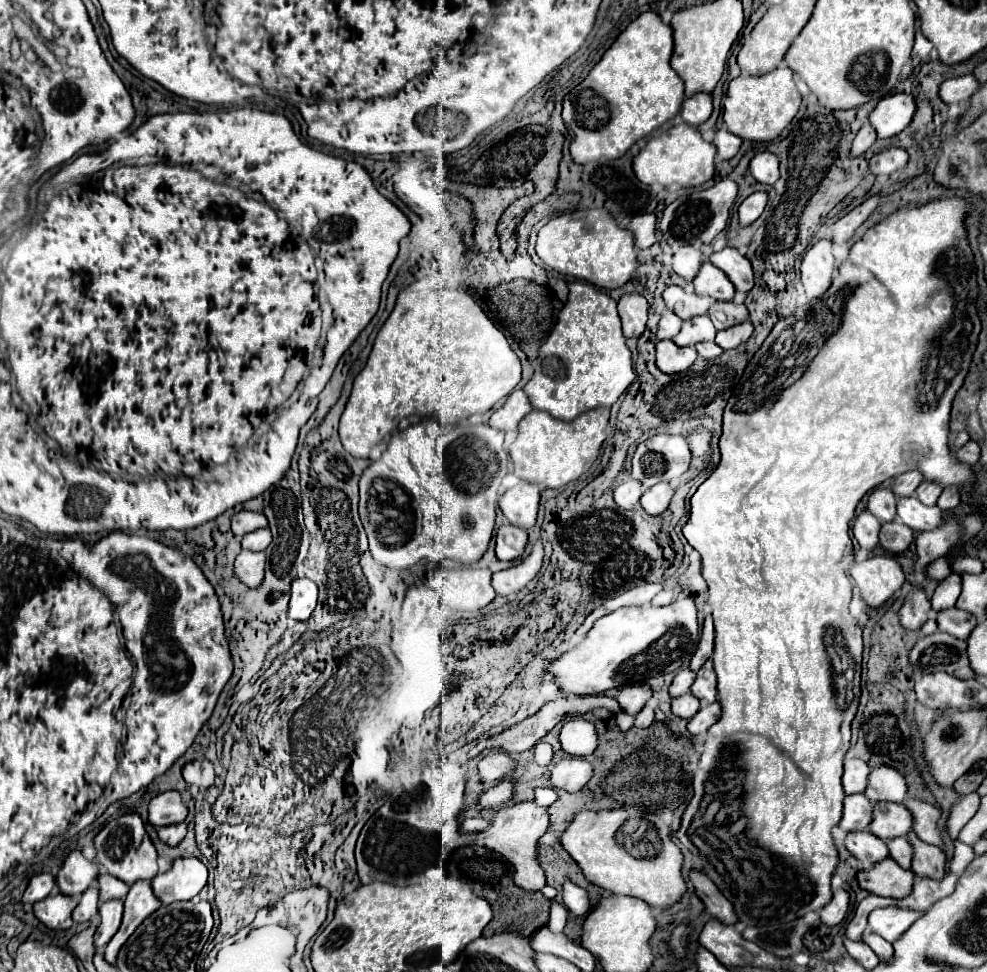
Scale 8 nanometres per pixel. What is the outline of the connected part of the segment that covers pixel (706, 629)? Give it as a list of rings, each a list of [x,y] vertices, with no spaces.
[[[708,613],[704,627],[702,627],[702,637],[700,637],[698,649],[690,661],[690,669],[696,673],[712,657],[712,653],[714,653],[714,625],[712,625],[712,615]]]

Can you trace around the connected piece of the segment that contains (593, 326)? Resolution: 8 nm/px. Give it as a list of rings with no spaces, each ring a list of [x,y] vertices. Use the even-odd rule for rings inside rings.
[[[572,281],[568,283],[568,289],[570,295],[566,305],[558,313],[558,323],[554,325],[548,339],[542,343],[534,361],[534,377],[524,387],[524,393],[528,395],[534,409],[546,411],[562,421],[572,421],[584,411],[596,407],[612,407],[612,403],[628,389],[628,385],[636,377],[632,367],[632,353],[628,351],[626,337],[622,335],[616,301],[584,281]]]

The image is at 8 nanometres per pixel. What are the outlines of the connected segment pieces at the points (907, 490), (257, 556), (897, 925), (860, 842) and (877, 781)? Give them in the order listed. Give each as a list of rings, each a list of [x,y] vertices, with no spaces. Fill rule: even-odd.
[[[908,471],[908,473],[902,473],[894,479],[894,487],[892,491],[898,495],[898,497],[908,497],[908,495],[914,495],[916,487],[924,481],[922,473],[920,471]]]
[[[242,549],[240,555],[236,557],[234,563],[234,573],[248,585],[248,587],[258,587],[262,583],[264,577],[264,553],[256,553],[256,551],[248,551]]]
[[[896,905],[874,909],[868,917],[868,929],[872,933],[878,933],[888,943],[894,943],[910,923],[916,923],[922,917],[922,913],[912,909],[902,909]]]
[[[852,831],[844,837],[844,847],[862,863],[878,863],[888,857],[888,847],[870,831]]]
[[[892,767],[872,769],[868,775],[868,787],[864,795],[870,801],[894,801],[902,803],[906,797],[906,781]]]

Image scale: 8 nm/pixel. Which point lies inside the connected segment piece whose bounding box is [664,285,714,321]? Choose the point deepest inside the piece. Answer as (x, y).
(686, 305)

